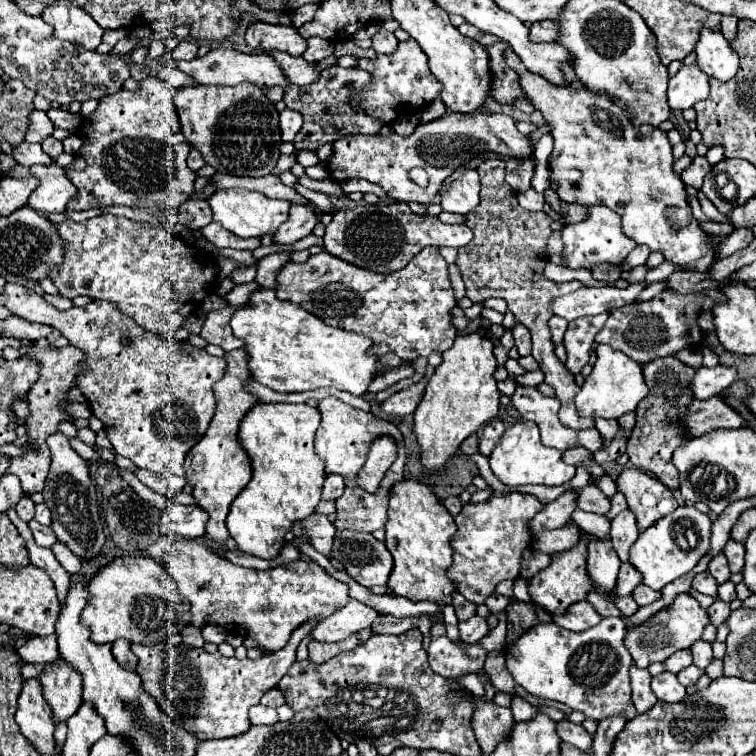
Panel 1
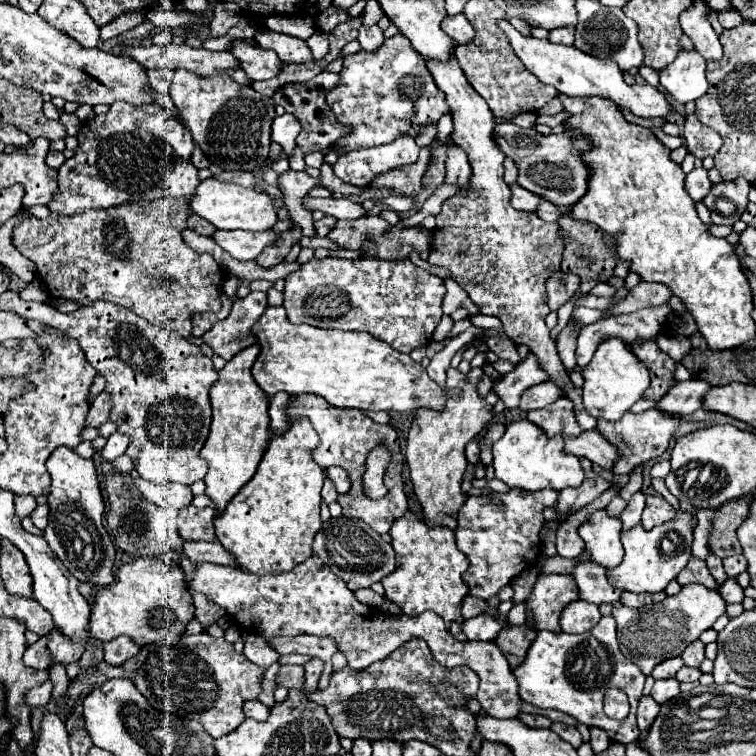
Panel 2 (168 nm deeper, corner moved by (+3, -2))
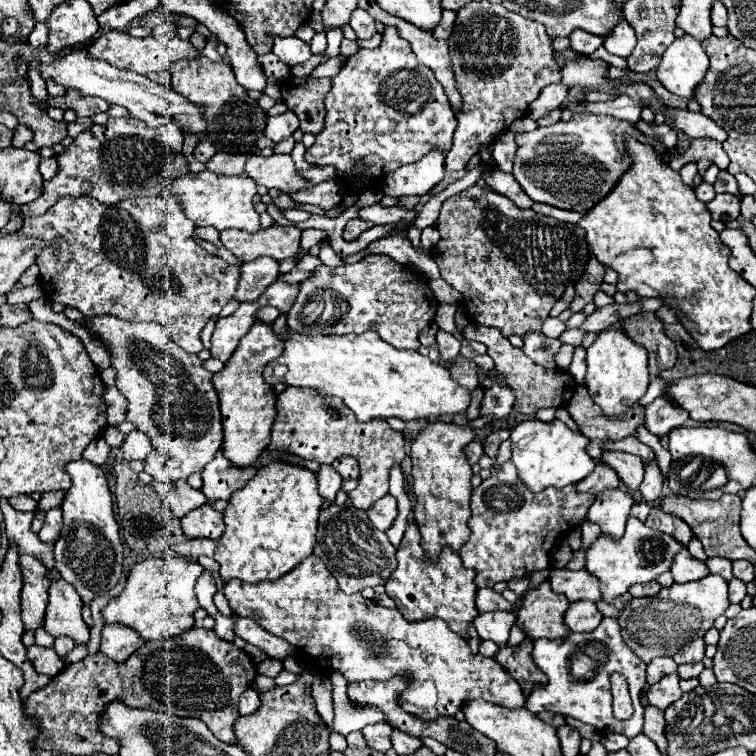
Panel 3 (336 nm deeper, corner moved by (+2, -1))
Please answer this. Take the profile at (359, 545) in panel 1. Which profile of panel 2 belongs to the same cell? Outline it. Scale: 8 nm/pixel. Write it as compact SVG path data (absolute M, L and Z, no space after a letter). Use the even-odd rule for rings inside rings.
M347 516L331 518L331 522L323 526L319 534L315 534L313 554L317 554L339 578L343 578L347 588L351 588L353 592L381 582L387 574L395 570L395 552L391 544L375 534L369 526L363 526L363 522ZM319 542L323 544L319 546Z

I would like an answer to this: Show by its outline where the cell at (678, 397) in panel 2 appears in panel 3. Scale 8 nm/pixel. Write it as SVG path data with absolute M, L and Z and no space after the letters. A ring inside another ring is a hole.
M658 397L650 405L646 405L644 425L656 437L666 435L674 427L682 427L686 421L688 421L688 413L676 407L668 397Z

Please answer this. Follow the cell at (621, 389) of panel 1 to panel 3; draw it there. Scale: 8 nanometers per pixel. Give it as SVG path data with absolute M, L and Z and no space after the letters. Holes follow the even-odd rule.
M606 329L598 339L588 347L588 373L586 387L596 405L602 407L604 415L626 413L648 387L648 351L642 345L636 345L624 329Z

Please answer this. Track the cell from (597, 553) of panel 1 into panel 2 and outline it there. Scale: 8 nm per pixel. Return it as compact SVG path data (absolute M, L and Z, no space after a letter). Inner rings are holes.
M599 510L579 526L579 536L585 542L585 550L591 560L603 568L613 570L623 558L623 546L619 542L621 522Z

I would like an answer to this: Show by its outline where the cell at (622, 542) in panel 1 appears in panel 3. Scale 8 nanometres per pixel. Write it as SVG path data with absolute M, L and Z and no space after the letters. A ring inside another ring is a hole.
M652 459L648 465L646 465L646 475L644 475L644 481L640 485L640 493L646 501L656 501L660 499L662 495L662 483L664 483L664 475L656 463L656 459Z

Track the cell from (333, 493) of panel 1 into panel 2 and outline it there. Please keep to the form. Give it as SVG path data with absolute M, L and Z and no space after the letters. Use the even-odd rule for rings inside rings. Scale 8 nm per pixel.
M333 466L333 468L329 468L329 470L327 470L327 476L329 476L329 480L333 482L333 486L335 486L335 490L337 490L339 494L345 494L345 492L349 490L351 480L349 480L349 476L347 476L347 472L345 472L345 470L341 470L341 468Z

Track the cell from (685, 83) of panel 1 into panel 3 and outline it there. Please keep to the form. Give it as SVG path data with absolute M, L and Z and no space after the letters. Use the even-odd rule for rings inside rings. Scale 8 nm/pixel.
M684 35L664 51L658 81L678 97L692 97L696 85L704 79L708 69L708 55L698 39Z

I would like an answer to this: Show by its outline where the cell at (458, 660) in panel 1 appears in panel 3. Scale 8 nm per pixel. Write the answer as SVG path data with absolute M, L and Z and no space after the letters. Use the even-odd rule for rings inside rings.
M310 555L290 573L280 577L278 581L262 581L256 585L244 583L240 579L232 579L224 587L224 595L234 613L242 617L254 619L268 633L282 637L302 655L316 659L316 667L324 674L328 671L338 671L346 677L348 683L360 683L366 679L386 681L396 675L404 675L410 679L408 687L400 693L398 703L410 715L422 721L436 721L438 717L452 717L460 711L460 705L466 699L486 699L496 705L524 705L524 695L520 685L490 657L472 655L466 641L452 633L444 621L432 617L424 621L404 621L398 609L386 609L372 599L364 599L360 593L346 595L340 591L336 579L328 573L326 565L320 557Z

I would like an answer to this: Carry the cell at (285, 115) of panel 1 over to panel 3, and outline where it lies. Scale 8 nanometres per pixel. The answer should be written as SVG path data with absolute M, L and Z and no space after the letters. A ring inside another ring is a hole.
M288 109L286 113L268 119L268 125L266 125L266 129L264 129L264 135L266 135L270 141L278 143L278 141L290 137L296 129L298 129L298 117Z

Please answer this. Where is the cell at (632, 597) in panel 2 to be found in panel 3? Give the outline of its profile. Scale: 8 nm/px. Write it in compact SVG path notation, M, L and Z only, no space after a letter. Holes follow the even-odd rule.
M650 581L650 583L632 585L628 593L630 593L632 597L652 597L652 595L656 595L660 589L662 589L662 587L660 587L660 583L656 583L656 581Z

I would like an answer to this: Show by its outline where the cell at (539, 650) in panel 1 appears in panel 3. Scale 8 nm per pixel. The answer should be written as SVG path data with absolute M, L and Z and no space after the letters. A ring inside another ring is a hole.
M602 619L592 633L570 633L566 639L536 639L532 657L536 665L546 673L548 685L536 687L526 707L532 713L552 711L564 717L574 717L582 723L596 727L600 733L622 733L626 737L636 737L642 733L644 707L640 703L640 691L646 685L646 663L624 645L620 635L620 625L616 619ZM610 673L622 673L630 683L634 715L628 721L618 721L612 715L612 693L610 693Z

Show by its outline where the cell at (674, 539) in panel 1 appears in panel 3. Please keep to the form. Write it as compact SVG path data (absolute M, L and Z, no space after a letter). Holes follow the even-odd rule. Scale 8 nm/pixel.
M628 517L624 535L620 539L612 539L606 533L602 533L588 549L586 549L586 565L584 569L594 575L600 581L600 591L602 591L602 601L614 605L614 601L628 591L630 585L634 583L648 583L654 581L660 573L668 571L674 555L680 551L680 543L656 529L646 527L642 521L636 517Z

